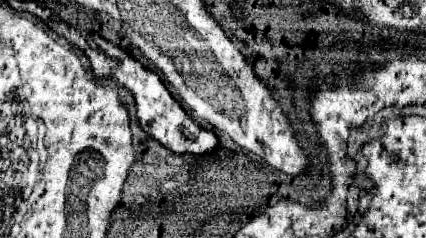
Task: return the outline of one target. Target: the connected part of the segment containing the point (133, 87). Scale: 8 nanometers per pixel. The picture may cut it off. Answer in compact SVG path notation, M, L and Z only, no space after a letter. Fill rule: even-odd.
M67 26L65 38L73 46L77 46L79 50L85 52L85 56L91 62L91 70L93 70L93 74L97 78L111 78L111 80L115 80L117 86L123 86L133 94L141 130L147 132L149 136L153 136L165 148L169 148L169 150L173 150L177 154L185 154L185 152L189 152L189 154L205 154L205 152L211 152L217 146L217 136L213 132L207 132L201 126L197 126L185 114L185 110L169 94L169 90L163 86L163 82L159 80L159 76L155 72L151 72L143 64L131 60L123 50L119 50L117 46L113 46L111 42L107 42L103 38L95 38L91 34L83 36L83 34L75 32L75 30L71 30L69 26Z

